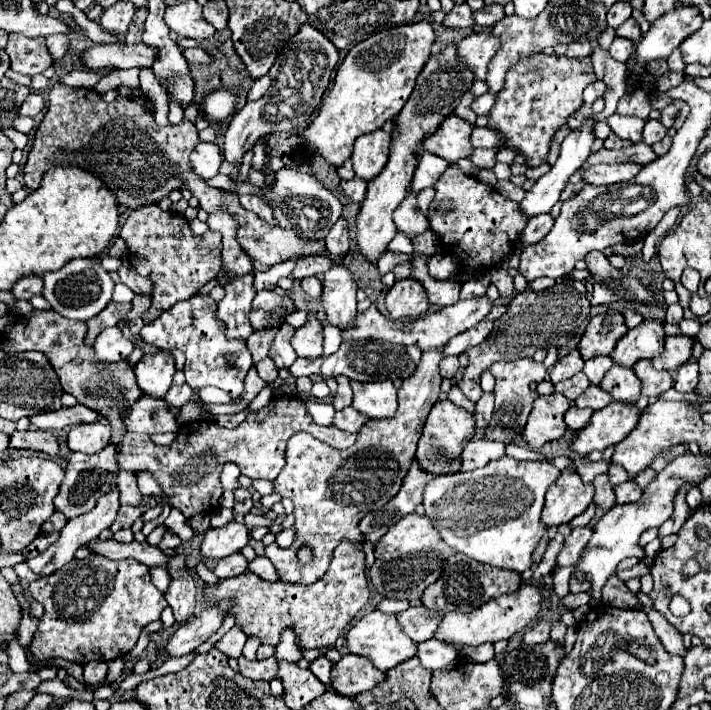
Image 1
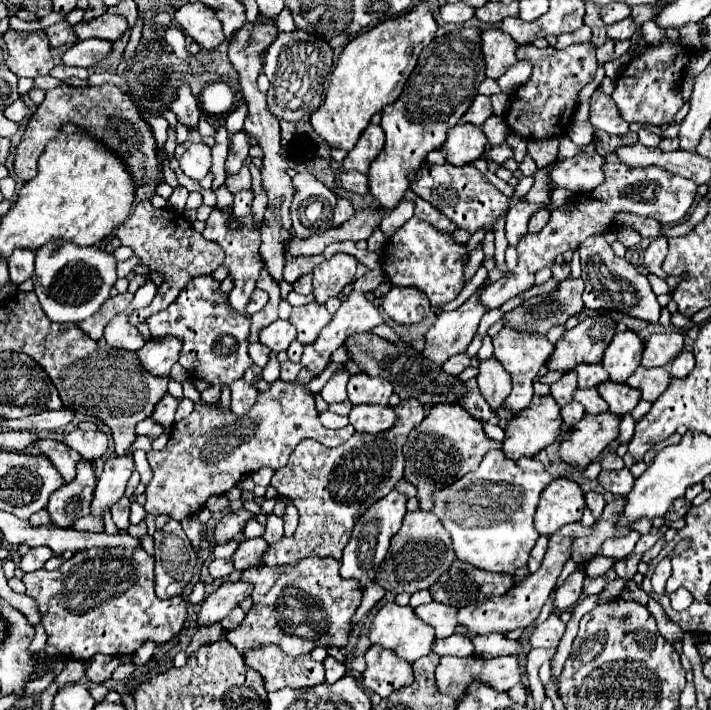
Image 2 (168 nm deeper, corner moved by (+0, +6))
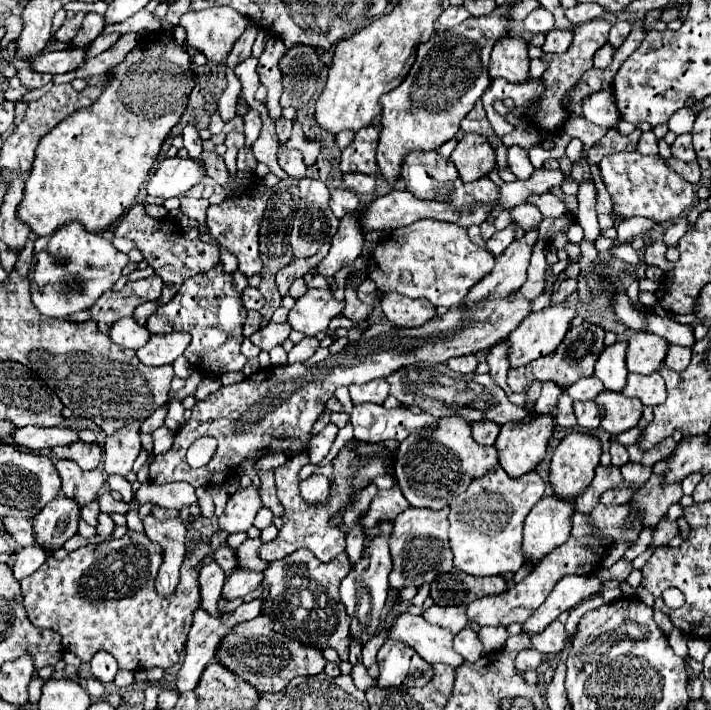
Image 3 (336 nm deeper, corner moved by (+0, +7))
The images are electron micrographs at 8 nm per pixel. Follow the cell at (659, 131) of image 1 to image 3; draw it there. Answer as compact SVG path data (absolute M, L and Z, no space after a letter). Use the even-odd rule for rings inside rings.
M644 131L638 143L638 151L644 155L656 155L658 153L658 139L652 131Z

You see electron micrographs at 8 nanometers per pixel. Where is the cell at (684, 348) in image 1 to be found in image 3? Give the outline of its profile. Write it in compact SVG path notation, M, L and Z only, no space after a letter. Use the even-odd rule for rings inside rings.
M632 333L628 339L628 351L626 351L626 367L630 373L648 375L662 367L664 353L666 353L668 341L664 337L658 337L654 333Z

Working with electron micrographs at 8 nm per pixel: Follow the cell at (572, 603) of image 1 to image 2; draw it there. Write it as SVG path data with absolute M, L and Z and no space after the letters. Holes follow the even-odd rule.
M586 578L584 580L584 590L582 590L582 596L590 596L590 594L598 594L602 592L604 588L604 580L602 578Z

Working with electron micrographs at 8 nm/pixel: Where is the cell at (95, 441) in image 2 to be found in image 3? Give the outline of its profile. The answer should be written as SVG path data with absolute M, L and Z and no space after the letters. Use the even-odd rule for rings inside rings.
M78 441L76 445L70 445L70 447L56 447L56 449L52 449L52 453L54 453L56 459L76 461L84 471L98 469L100 467L100 459L102 459L100 445L96 445L96 443L86 445L82 441Z

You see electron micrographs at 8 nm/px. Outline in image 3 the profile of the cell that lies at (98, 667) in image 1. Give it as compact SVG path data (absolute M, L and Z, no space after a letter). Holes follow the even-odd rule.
M98 651L94 657L92 657L92 675L102 681L102 683L112 683L114 681L114 675L118 671L118 665L116 665L116 659L106 653L106 651Z

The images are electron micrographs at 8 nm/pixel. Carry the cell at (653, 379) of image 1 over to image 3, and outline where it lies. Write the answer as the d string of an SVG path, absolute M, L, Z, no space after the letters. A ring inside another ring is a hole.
M630 373L622 393L626 397L636 397L644 405L652 405L652 407L666 401L666 387L664 387L664 379L660 377L660 373L652 373L652 375Z

